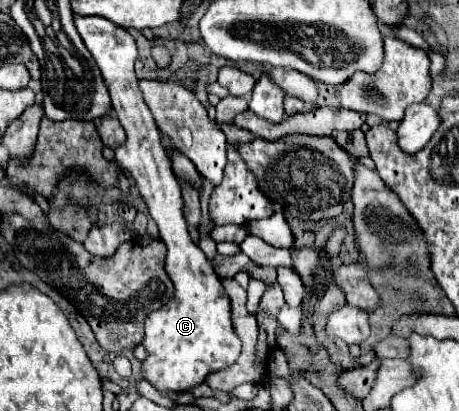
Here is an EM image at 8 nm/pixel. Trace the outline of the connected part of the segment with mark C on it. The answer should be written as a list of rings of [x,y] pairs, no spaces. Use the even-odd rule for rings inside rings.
[[[75,16],[75,26],[101,70],[113,110],[127,132],[127,142],[115,150],[115,162],[123,172],[131,174],[141,192],[141,198],[149,208],[151,218],[159,226],[161,240],[167,246],[165,270],[175,284],[175,296],[169,300],[169,304],[149,314],[149,320],[145,320],[143,346],[149,356],[143,360],[143,376],[159,392],[183,392],[201,384],[207,374],[231,366],[241,354],[241,342],[237,334],[233,334],[229,318],[229,296],[225,294],[225,288],[211,262],[189,236],[187,222],[183,218],[181,186],[161,144],[161,132],[157,130],[137,86],[137,76],[133,70],[137,60],[137,46],[133,36],[127,30],[121,30],[121,26],[105,22],[105,18]]]

